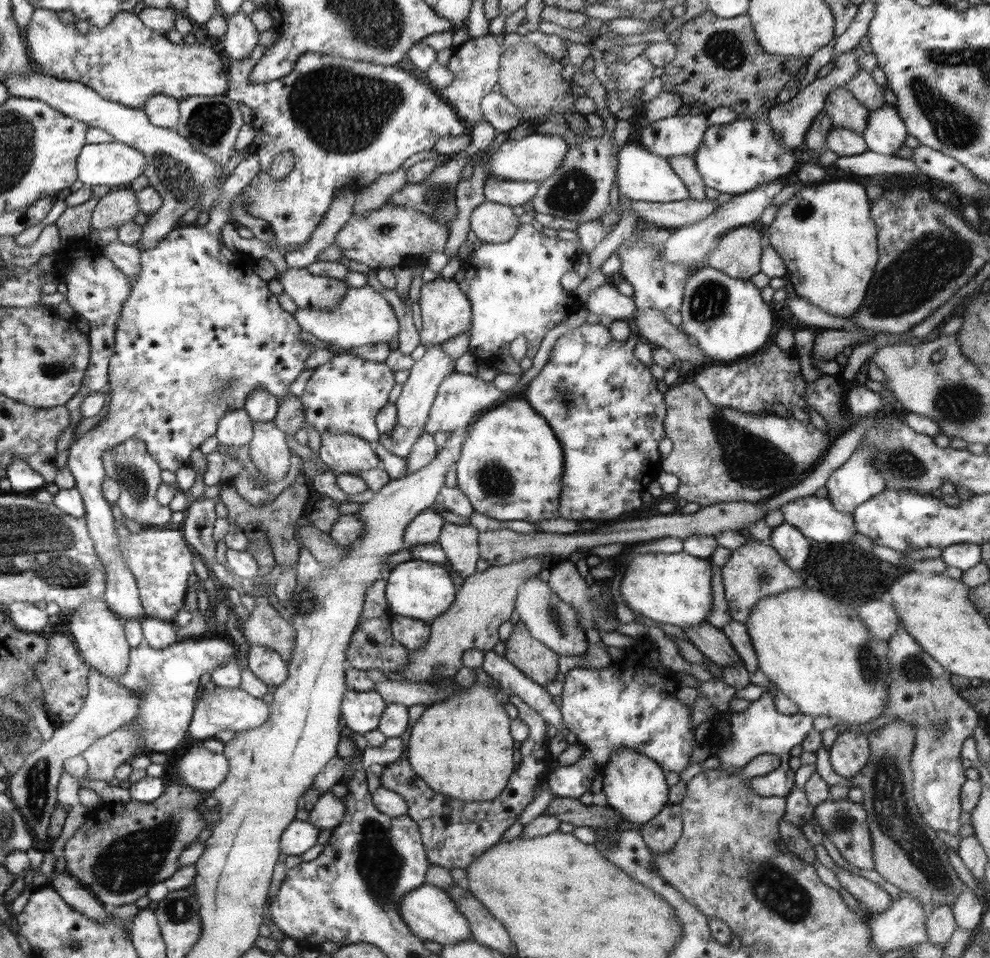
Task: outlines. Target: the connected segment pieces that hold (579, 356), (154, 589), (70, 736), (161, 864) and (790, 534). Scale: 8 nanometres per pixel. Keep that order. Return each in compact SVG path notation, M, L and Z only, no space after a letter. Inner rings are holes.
M587 323L580 328L569 330L566 334L557 338L556 344L552 347L549 361L546 366L542 368L541 373L535 376L529 383L527 388L522 393L522 396L528 401L528 404L540 416L546 419L546 422L550 425L550 428L554 431L554 434L558 437L560 444L562 444L562 451L564 454L564 468L562 475L562 488L559 502L560 517L566 520L573 520L576 522L581 521L594 521L601 524L608 524L615 522L616 518L624 516L626 512L632 512L632 510L638 510L642 506L642 499L640 494L646 491L648 485L656 480L656 476L660 474L661 467L661 455L659 453L658 444L665 437L665 428L662 419L666 416L666 403L663 393L660 392L657 385L657 379L650 373L648 366L644 365L634 355L634 347L639 341L644 341L642 335L639 334L636 328L632 326L632 330L628 335L628 338L624 342L618 342L609 331L607 326L599 324ZM648 414L656 414L656 419L652 419Z
M142 527L138 533L131 532L119 546L127 569L139 585L139 597L145 616L172 622L184 606L188 590L188 576L194 572L192 550L182 538L180 530L160 530L160 527Z
M89 667L89 697L78 716L70 723L54 730L51 740L44 743L25 761L25 766L10 778L6 793L12 798L18 810L22 812L34 831L38 840L48 840L48 825L52 811L58 806L57 786L63 770L63 762L69 758L81 755L97 738L108 736L118 728L134 721L141 712L140 696L132 690L116 684L114 679L104 677L96 669Z
M170 778L164 795L152 803L104 802L87 812L84 824L66 841L66 872L79 879L108 908L134 904L157 882L179 868L182 850L194 843L208 824L196 807L207 795Z
M786 522L772 529L768 543L794 570L802 568L811 547L810 539Z

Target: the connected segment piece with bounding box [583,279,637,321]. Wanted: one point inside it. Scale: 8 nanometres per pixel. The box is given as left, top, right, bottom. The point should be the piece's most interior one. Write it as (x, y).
(606, 300)

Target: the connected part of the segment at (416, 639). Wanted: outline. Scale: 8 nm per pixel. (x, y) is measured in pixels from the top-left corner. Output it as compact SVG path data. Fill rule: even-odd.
M392 613L392 633L412 652L427 644L431 630L427 621Z

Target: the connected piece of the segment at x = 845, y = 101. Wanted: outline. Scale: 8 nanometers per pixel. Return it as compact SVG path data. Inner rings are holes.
M835 86L826 97L823 109L829 114L834 127L860 134L866 130L869 110L858 102L848 87Z

